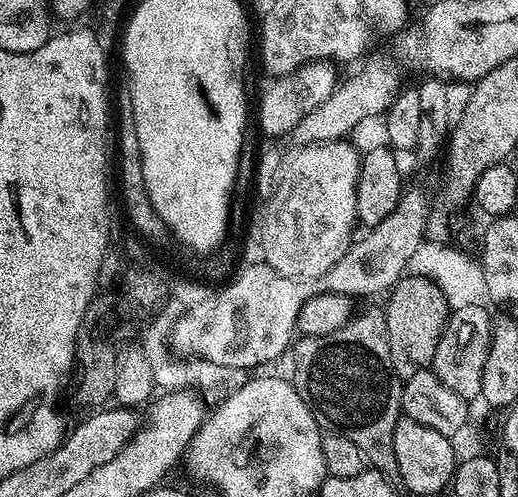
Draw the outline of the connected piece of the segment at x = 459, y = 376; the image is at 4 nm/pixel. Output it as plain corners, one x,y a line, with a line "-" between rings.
487,306
464,307
451,312
446,330
440,335
440,343
436,343
433,370
448,387
448,391
456,391
467,403
481,398
481,380
484,363
487,362
489,345
492,343
495,318
490,318
491,310

